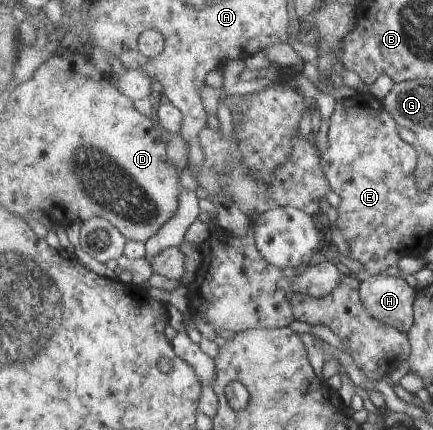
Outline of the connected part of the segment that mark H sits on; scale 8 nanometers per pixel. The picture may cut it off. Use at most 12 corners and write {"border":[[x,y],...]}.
{"border":[[396,276],[361,280],[370,316],[408,333],[416,290]]}

